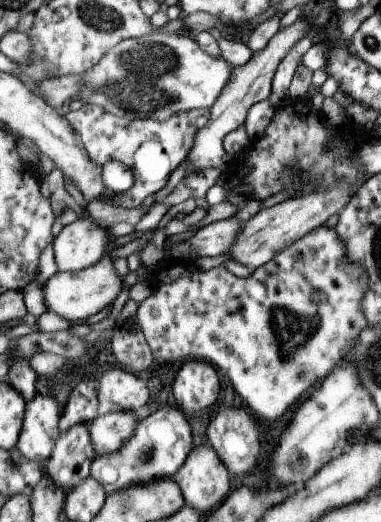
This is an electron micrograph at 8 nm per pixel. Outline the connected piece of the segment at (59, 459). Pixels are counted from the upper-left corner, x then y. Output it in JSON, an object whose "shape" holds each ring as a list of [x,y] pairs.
{"shape":[[[79,423],[69,431],[60,432],[51,455],[43,464],[44,473],[67,492],[90,475],[90,465],[96,458],[89,426],[90,423]]]}

